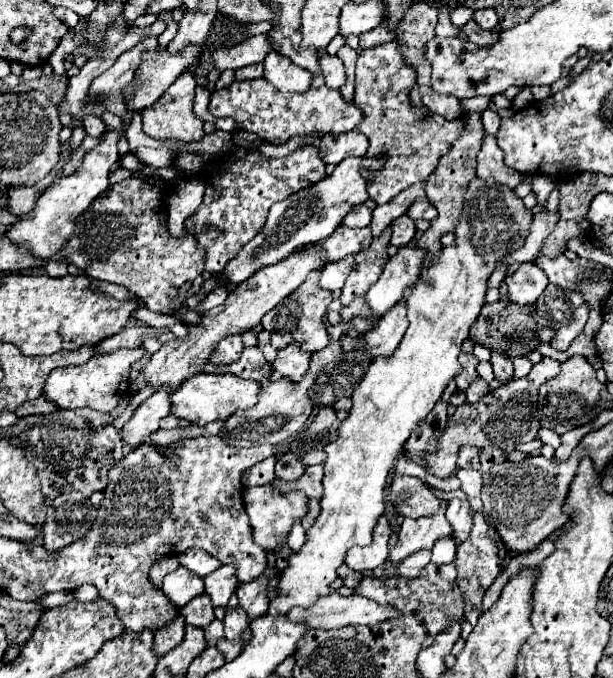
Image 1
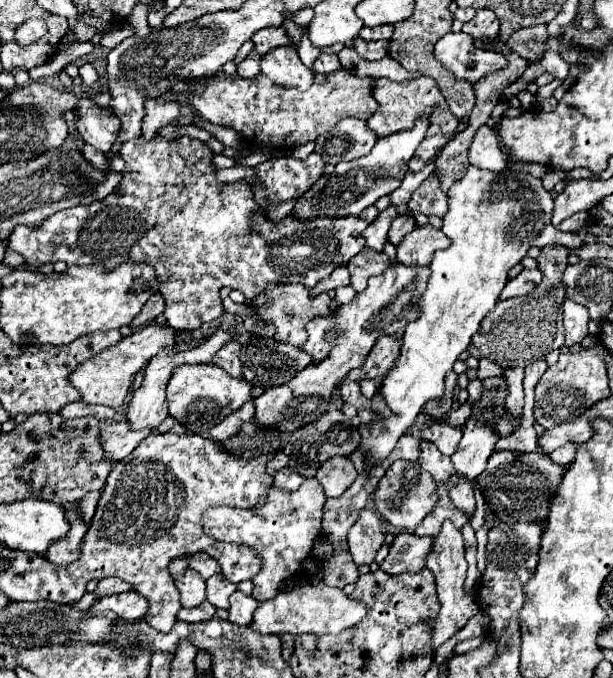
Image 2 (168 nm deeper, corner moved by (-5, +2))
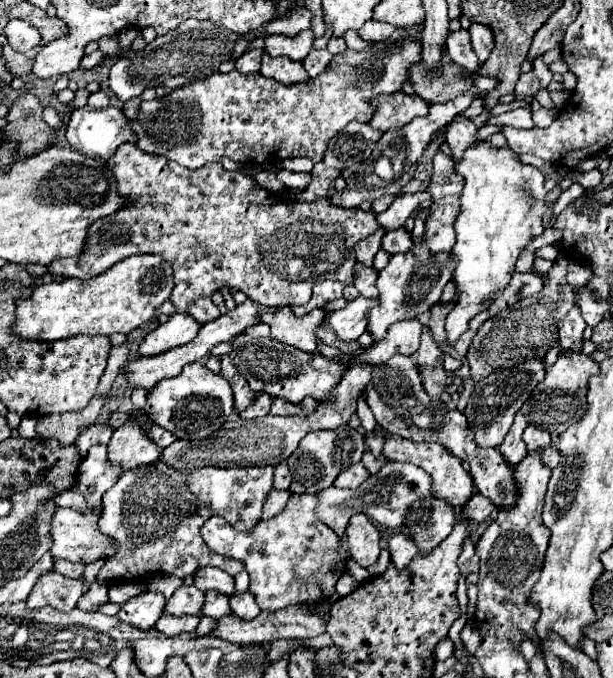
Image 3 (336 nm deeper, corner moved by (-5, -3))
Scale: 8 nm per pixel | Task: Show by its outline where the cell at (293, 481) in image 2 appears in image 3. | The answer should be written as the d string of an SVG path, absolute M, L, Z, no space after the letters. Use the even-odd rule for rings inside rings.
M272 489L268 493L268 499L262 507L262 519L270 519L274 515L278 515L284 507L286 507L286 501L290 497L290 491L282 491L282 489Z

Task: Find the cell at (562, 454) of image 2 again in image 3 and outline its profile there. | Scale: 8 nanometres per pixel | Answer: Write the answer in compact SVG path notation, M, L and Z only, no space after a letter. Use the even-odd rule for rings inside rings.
M548 447L548 449L542 453L542 461L544 461L550 469L558 467L558 463L560 463L560 451L558 451L556 447Z

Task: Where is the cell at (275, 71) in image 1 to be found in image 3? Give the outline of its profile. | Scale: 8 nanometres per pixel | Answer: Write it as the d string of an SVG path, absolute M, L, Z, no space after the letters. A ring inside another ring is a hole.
M264 53L262 57L262 69L260 73L264 77L276 79L282 85L294 85L294 83L306 83L310 77L306 75L306 69L300 61L292 61L286 57L270 57Z

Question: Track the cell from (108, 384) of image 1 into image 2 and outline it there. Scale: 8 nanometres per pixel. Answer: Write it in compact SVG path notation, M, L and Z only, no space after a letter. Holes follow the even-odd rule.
M150 324L146 328L140 328L136 332L132 332L130 336L122 338L116 346L96 354L94 358L86 360L82 366L78 366L78 370L70 376L70 382L74 382L74 386L78 386L78 390L82 390L82 402L86 404L104 404L110 408L118 408L124 404L126 394L130 390L132 378L164 348L176 344L176 336L178 330L174 330L170 324Z

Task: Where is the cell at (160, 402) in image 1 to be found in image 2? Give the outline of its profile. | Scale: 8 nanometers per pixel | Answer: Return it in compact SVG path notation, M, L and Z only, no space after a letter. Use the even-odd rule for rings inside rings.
M112 422L100 432L100 444L104 450L104 458L108 462L120 462L126 458L146 436L150 430L126 430L126 422Z

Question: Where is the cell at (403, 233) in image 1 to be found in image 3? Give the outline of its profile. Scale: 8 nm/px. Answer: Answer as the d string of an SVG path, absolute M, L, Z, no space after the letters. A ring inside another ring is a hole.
M400 227L400 229L396 229L396 231L386 231L386 235L384 235L384 239L382 239L382 249L392 249L392 251L386 251L386 253L390 253L390 255L394 255L394 253L404 253L404 251L410 251L412 247L414 247L414 241L412 241L412 235L404 229L404 227Z

